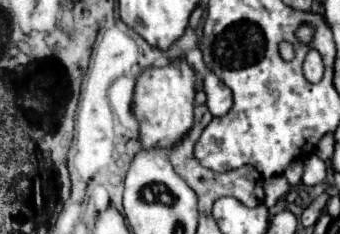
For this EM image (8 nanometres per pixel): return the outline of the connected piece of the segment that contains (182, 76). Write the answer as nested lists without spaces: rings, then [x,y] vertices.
[[[179,58],[175,62],[169,62],[161,68],[147,68],[141,72],[135,96],[133,96],[133,108],[139,120],[139,132],[143,140],[143,148],[161,146],[167,148],[171,142],[179,142],[183,134],[193,126],[193,102],[195,102],[195,70],[187,64],[185,58]]]

